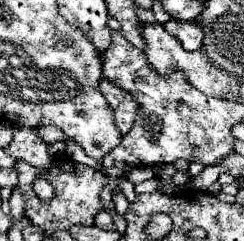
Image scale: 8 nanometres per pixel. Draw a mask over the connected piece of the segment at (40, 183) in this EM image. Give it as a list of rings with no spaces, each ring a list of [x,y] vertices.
[[[37,178],[37,180],[33,182],[33,190],[35,190],[35,194],[37,194],[41,200],[51,200],[51,198],[53,198],[53,186],[51,186],[51,182],[47,182],[45,178]]]

